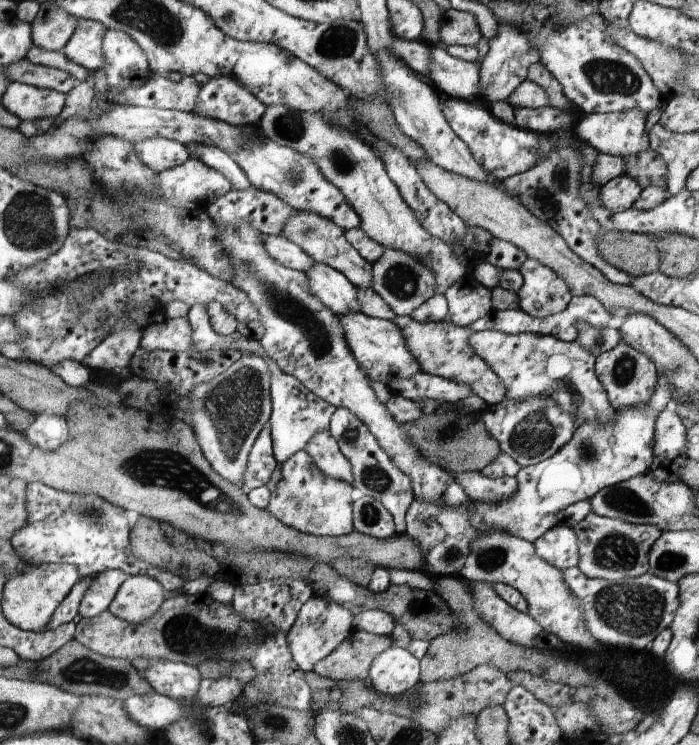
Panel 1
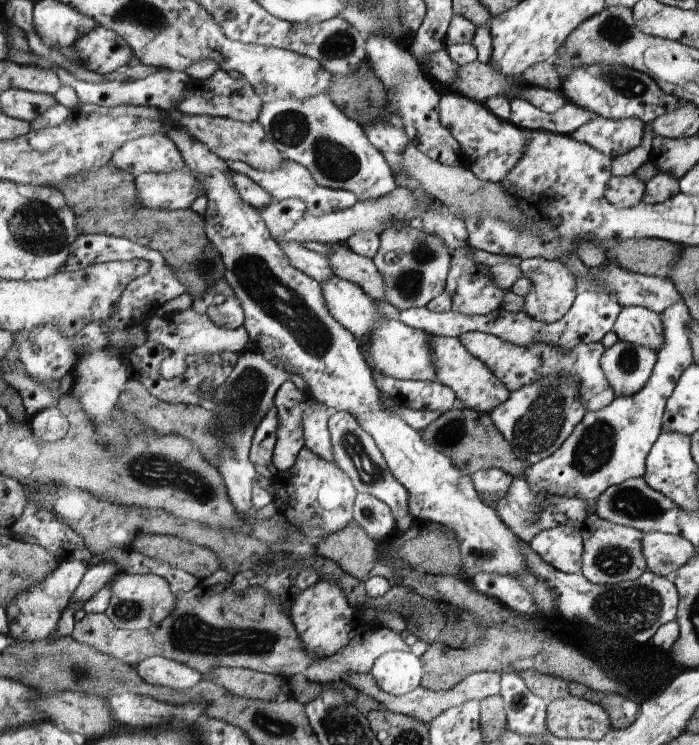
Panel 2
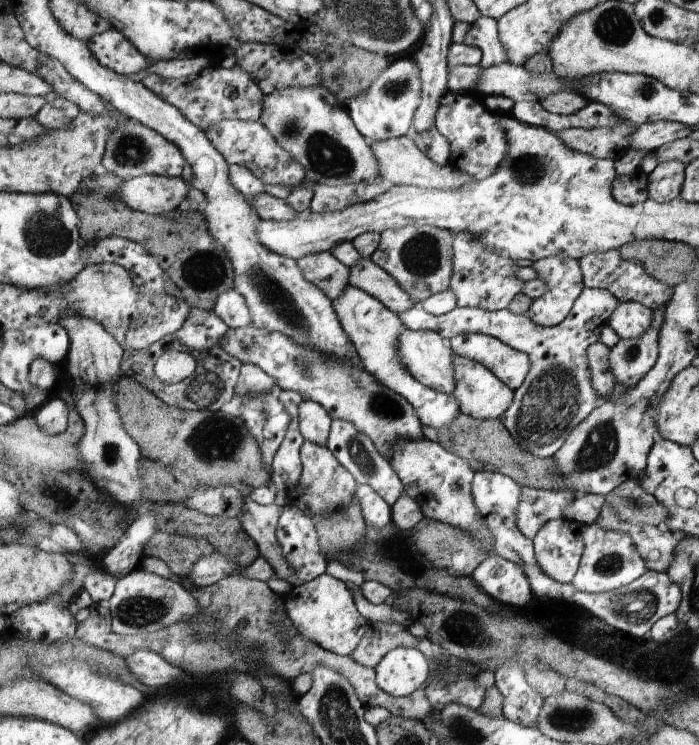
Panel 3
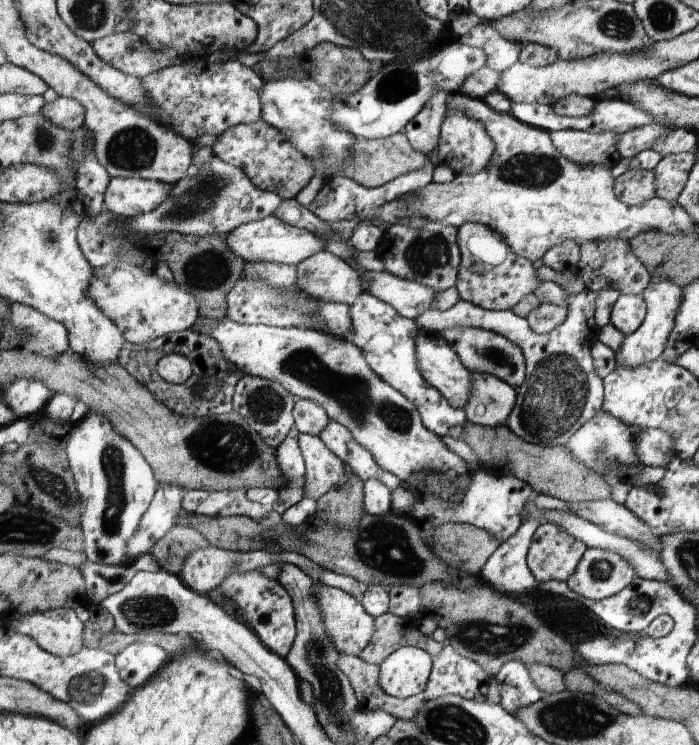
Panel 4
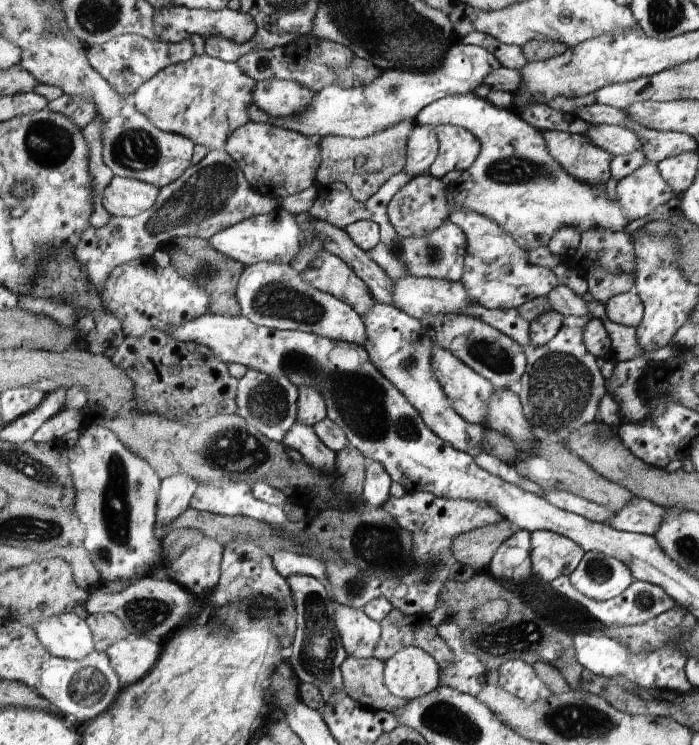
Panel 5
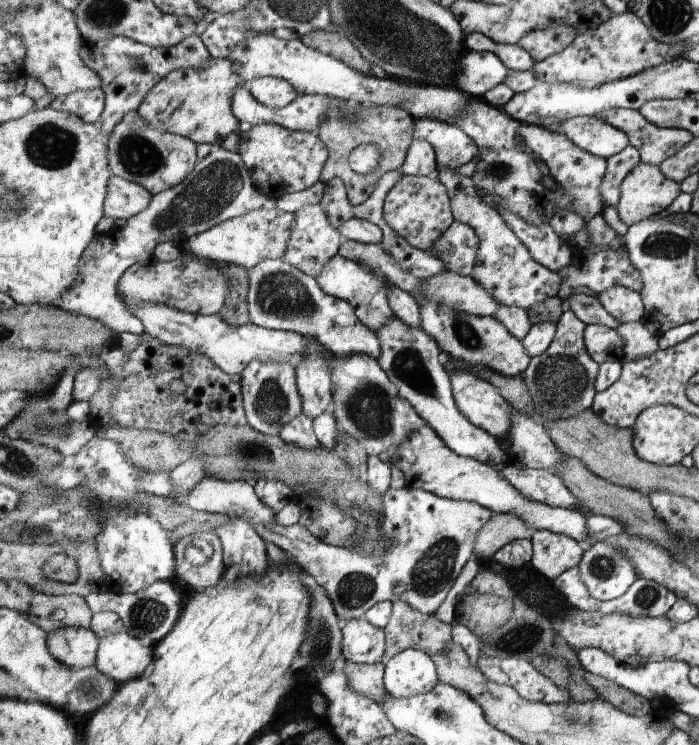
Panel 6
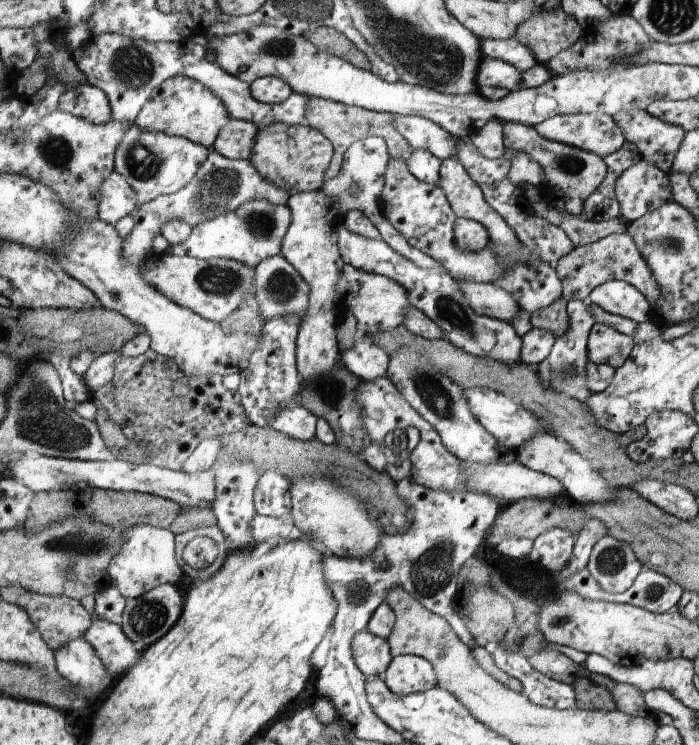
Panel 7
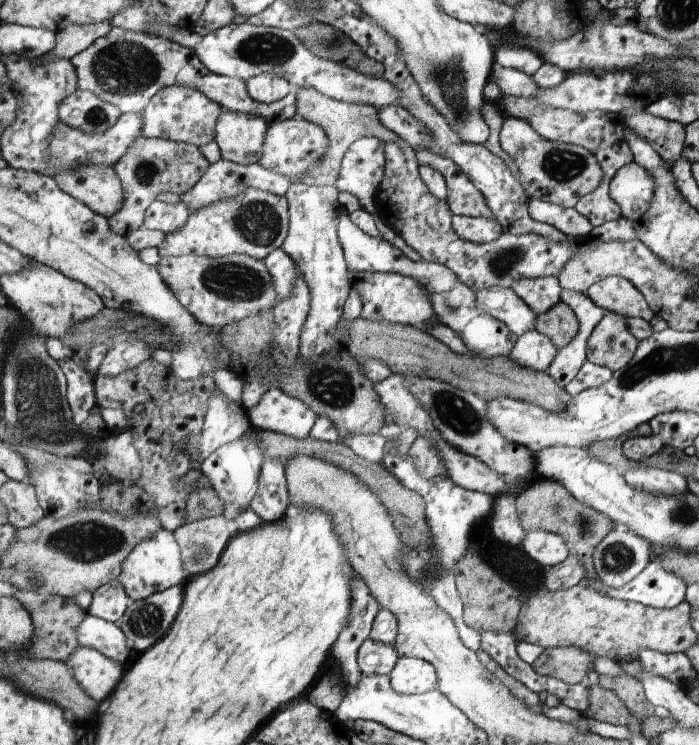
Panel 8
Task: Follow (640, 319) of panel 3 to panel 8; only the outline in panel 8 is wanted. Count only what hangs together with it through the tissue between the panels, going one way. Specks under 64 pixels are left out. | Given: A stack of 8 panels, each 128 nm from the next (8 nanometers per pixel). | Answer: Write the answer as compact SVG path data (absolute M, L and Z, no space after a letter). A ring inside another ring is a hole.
M607 277L591 286L586 295L600 307L624 317L639 317L650 322L656 315L643 291L625 277Z

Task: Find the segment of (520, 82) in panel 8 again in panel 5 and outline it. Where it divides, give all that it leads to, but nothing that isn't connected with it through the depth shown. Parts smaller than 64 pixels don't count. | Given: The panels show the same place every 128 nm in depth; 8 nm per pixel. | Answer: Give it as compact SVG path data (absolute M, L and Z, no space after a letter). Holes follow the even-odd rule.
M457 39L447 52L442 65L432 71L387 69L368 85L350 89L340 88L338 85L325 87L315 97L312 106L301 115L273 119L270 114L253 104L250 106L250 117L255 122L275 123L313 138L339 135L364 139L393 128L400 122L415 120L424 108L447 95L475 93L486 78L501 66L499 59L490 50L479 45L468 45L462 39Z

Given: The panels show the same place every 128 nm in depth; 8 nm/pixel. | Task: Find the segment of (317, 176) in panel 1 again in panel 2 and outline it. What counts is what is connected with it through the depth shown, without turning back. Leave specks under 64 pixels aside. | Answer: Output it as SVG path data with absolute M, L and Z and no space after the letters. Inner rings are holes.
M287 160L283 168L279 170L257 170L253 166L243 161L231 163L231 171L237 174L245 174L249 179L259 184L264 190L267 190L271 197L277 200L286 200L289 198L301 198L307 204L306 214L315 214L315 216L323 216L323 214L331 214L341 210L349 210L357 205L359 201L358 195L344 189L333 189L317 183L317 180L311 176L311 172L305 169L299 162Z

